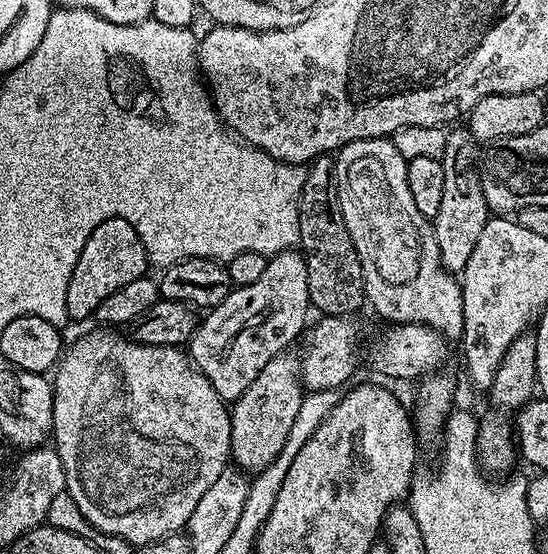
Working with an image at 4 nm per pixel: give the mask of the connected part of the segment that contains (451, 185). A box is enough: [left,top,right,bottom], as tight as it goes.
[431,127,491,274]

